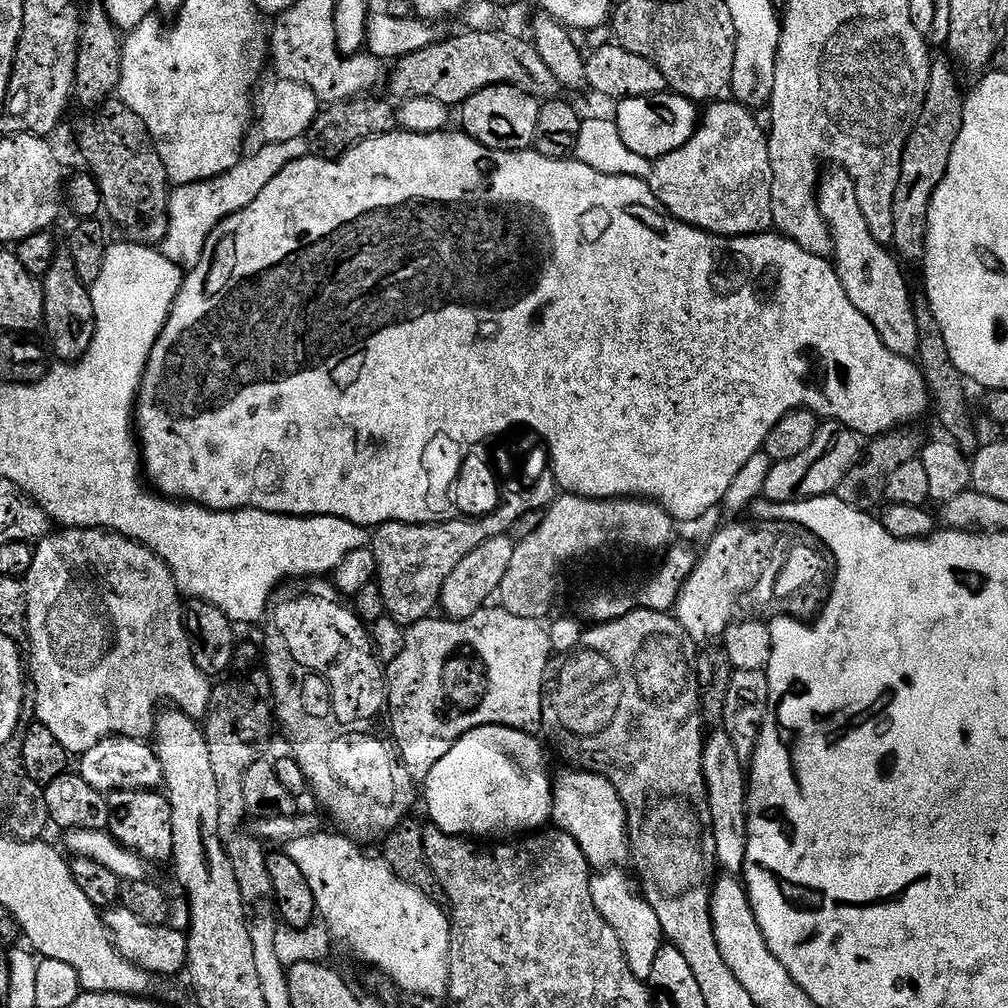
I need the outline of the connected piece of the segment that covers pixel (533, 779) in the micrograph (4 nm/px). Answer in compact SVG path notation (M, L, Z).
M497 724L494 726L482 726L478 730L470 730L470 734L458 738L458 742L454 742L450 754L446 754L446 758L442 758L442 762L438 762L438 766L434 766L434 770L430 770L430 774L422 781L422 804L424 800L425 806L428 807L428 816L432 819L429 821L431 821L435 828L445 832L447 836L459 836L461 838L512 836L515 832L532 834L537 830L543 829L552 818L552 786L554 780L551 775L548 777L548 764L544 761L545 745L543 743L540 745L535 740L536 738L533 733L520 732L517 728L507 728L506 726L498 726Z

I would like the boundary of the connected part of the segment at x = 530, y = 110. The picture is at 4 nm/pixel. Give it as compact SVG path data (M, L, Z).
M509 84L490 86L486 90L478 90L478 94L459 105L459 127L467 136L474 138L474 142L495 152L526 152L536 142L540 105L541 101L520 88Z

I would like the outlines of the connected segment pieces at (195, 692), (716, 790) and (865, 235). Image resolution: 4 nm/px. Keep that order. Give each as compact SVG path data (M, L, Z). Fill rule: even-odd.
M64 528L60 533L49 534L35 545L32 553L32 565L28 575L23 577L24 597L28 607L28 648L26 644L26 668L30 673L30 684L36 687L36 716L35 719L73 757L79 758L90 751L98 742L108 736L125 736L131 740L147 741L156 731L156 718L159 706L163 700L172 700L175 707L193 718L203 718L208 714L208 707L212 701L213 681L203 674L195 665L192 643L185 627L185 605L180 605L182 593L172 580L172 571L160 561L148 548L134 542L116 532L106 532L102 528Z
M716 730L704 742L702 774L708 791L708 819L714 834L716 863L725 873L743 873L748 841L748 777L746 766L734 754L734 744L723 730Z
M835 171L823 173L816 194L816 205L820 208L821 220L832 235L834 267L846 290L846 298L850 298L850 302L854 302L854 306L866 314L886 350L898 356L915 357L919 350L918 327L912 309L913 293L908 292L908 284L904 281L905 269L901 261L874 238L866 222L866 214L862 214L862 206L858 206L856 183L847 172Z

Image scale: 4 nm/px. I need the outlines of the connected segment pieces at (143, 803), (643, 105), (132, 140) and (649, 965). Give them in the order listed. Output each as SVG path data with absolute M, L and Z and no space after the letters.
M128 790L108 796L108 827L106 831L123 848L133 852L139 860L167 865L174 850L172 807L163 791Z
M661 94L630 98L619 101L615 108L614 119L618 134L622 134L622 142L626 142L626 146L630 146L634 154L642 154L642 158L653 162L686 146L698 127L697 105L684 96Z
M119 110L113 116L104 116L93 124L88 124L80 132L80 152L89 164L91 175L100 193L103 211L125 232L127 239L134 244L160 246L165 240L168 228L168 202L170 181L162 158L156 153L150 134L144 131L140 119L127 110Z
M613 866L593 875L590 882L590 898L594 898L594 910L602 914L606 926L618 934L618 942L622 942L622 954L626 958L626 966L630 966L630 974L634 974L636 980L650 981L650 973L654 970L654 961L658 950L665 946L662 924L658 922L658 916L654 910L644 901L643 895L638 894L637 889L628 882L620 873L619 867Z

